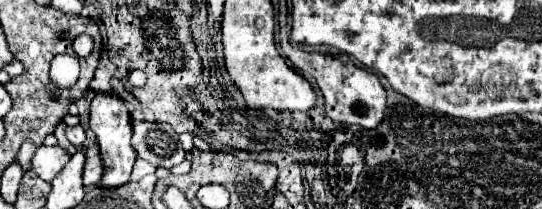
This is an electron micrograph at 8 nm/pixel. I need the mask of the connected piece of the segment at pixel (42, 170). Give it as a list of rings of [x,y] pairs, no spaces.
[[[41,146],[37,148],[31,160],[33,172],[45,182],[51,182],[67,162],[69,162],[69,154],[61,146]]]

